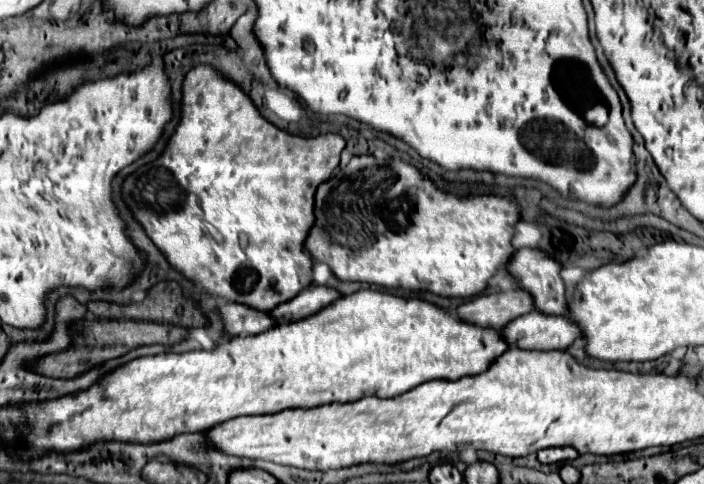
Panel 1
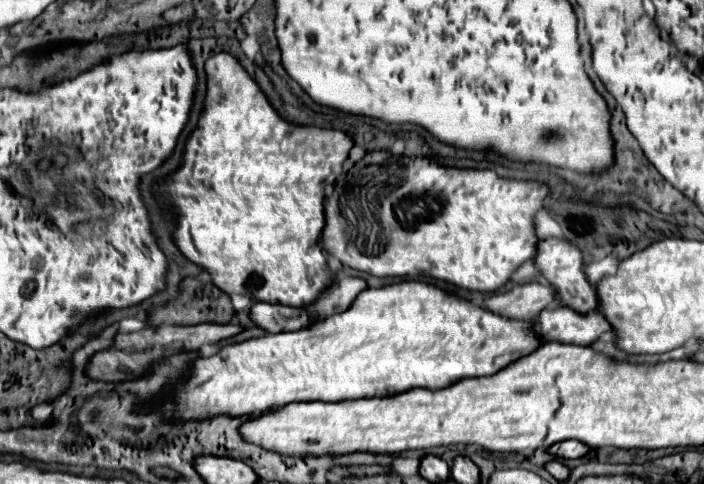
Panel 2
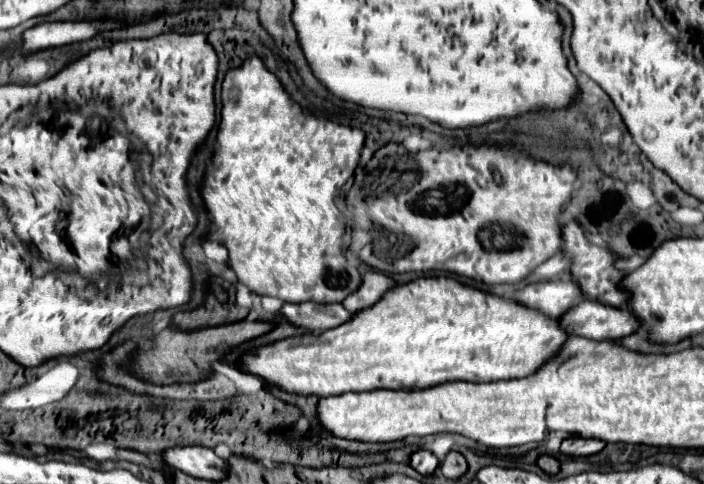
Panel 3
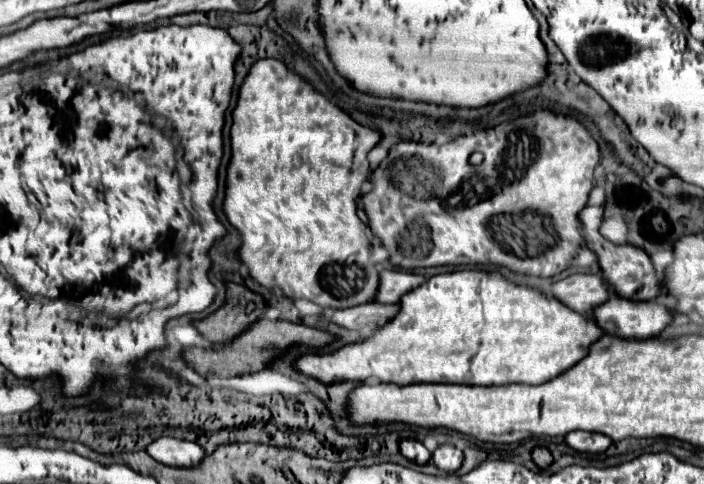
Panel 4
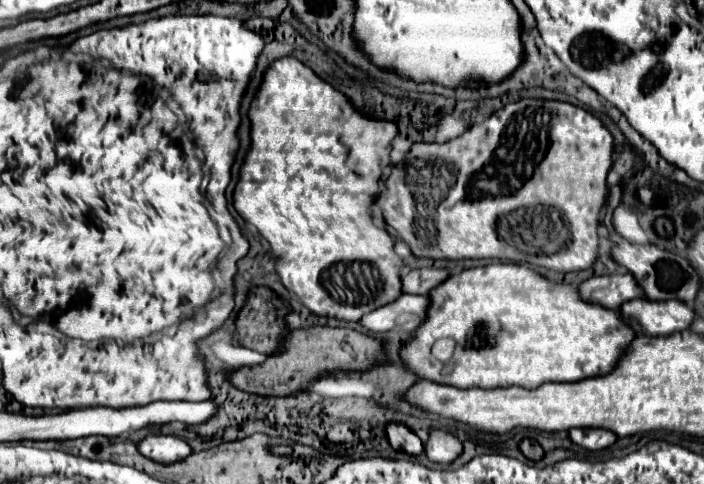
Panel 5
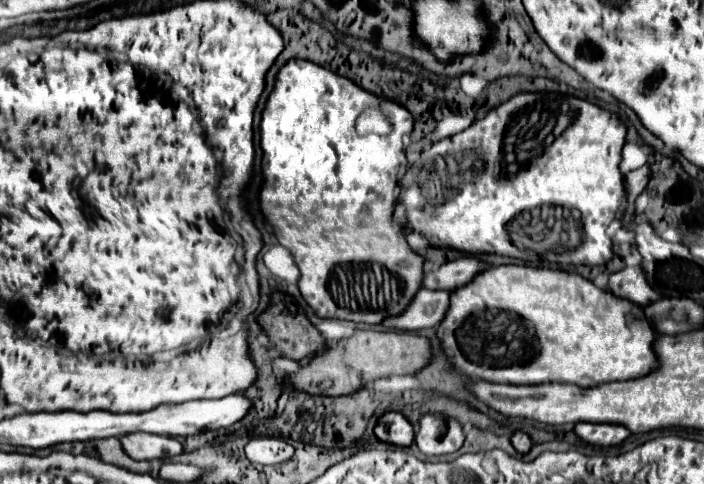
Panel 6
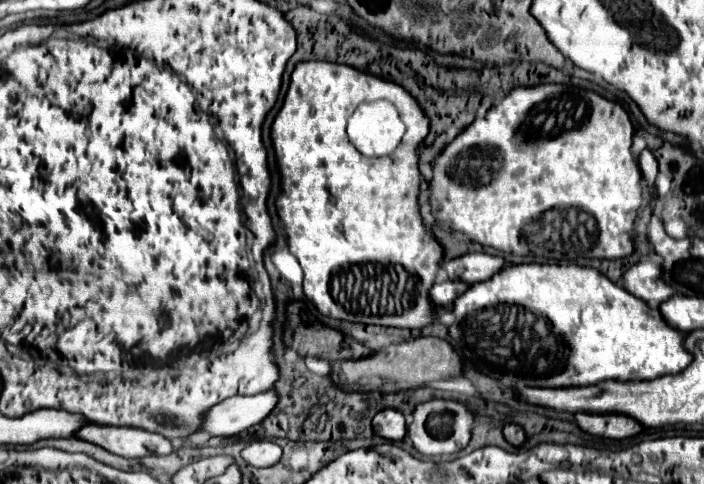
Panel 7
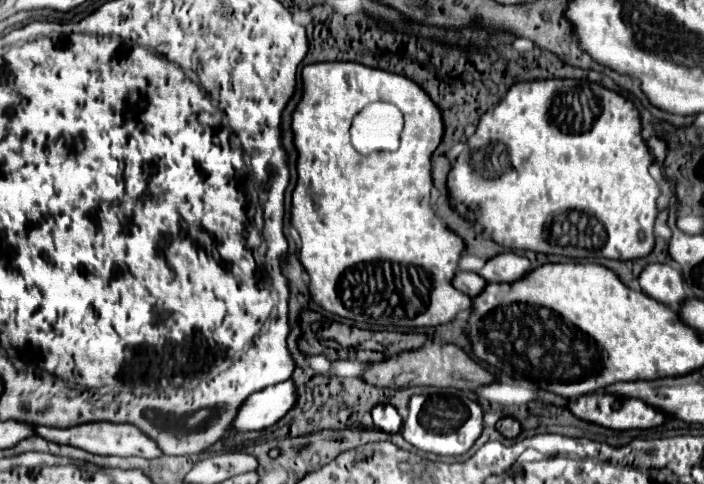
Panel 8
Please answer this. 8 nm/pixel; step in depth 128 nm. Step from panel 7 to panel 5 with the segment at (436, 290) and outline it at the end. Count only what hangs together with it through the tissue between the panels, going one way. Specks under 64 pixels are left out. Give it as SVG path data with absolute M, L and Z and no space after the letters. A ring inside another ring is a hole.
M402 294L390 306L378 308L376 312L364 316L362 324L372 332L388 332L394 328L400 328L402 332L414 332L426 320L428 304L430 296Z

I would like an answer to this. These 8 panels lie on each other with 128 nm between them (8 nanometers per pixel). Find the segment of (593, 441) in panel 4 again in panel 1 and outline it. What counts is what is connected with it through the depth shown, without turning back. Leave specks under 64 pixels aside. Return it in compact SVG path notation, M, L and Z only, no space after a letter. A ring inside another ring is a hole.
M564 446L564 448L544 448L538 452L538 460L542 464L552 464L552 462L566 462L566 460L574 460L578 456L578 452L572 446Z

